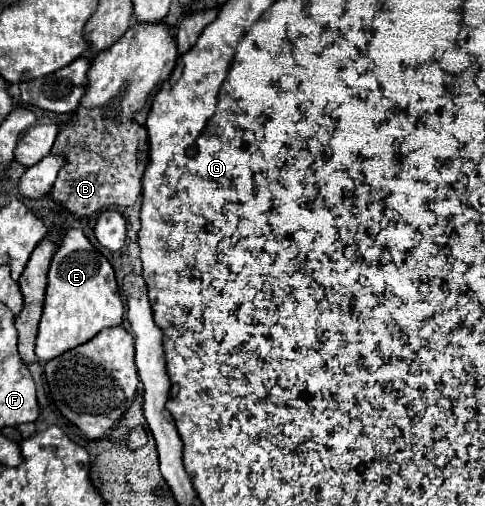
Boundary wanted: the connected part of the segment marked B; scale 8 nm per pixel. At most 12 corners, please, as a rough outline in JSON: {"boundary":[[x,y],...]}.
{"boundary":[[166,22],[98,52],[52,198],[80,216],[132,206],[148,164],[132,116],[170,78]]}

